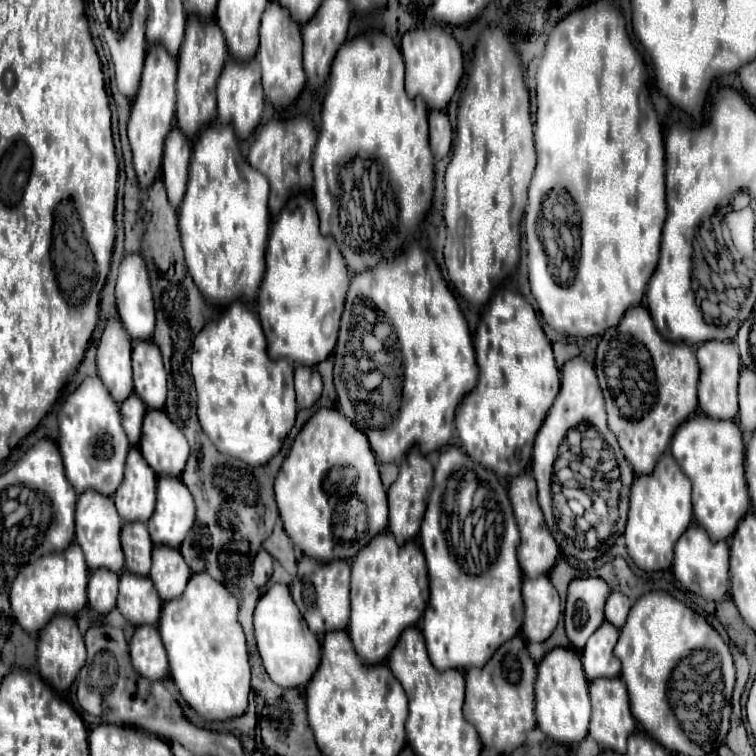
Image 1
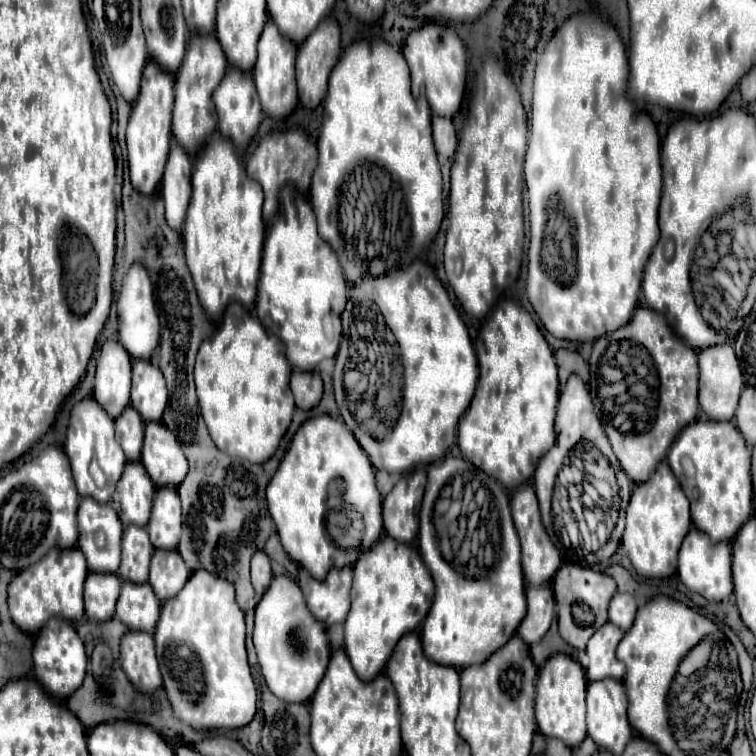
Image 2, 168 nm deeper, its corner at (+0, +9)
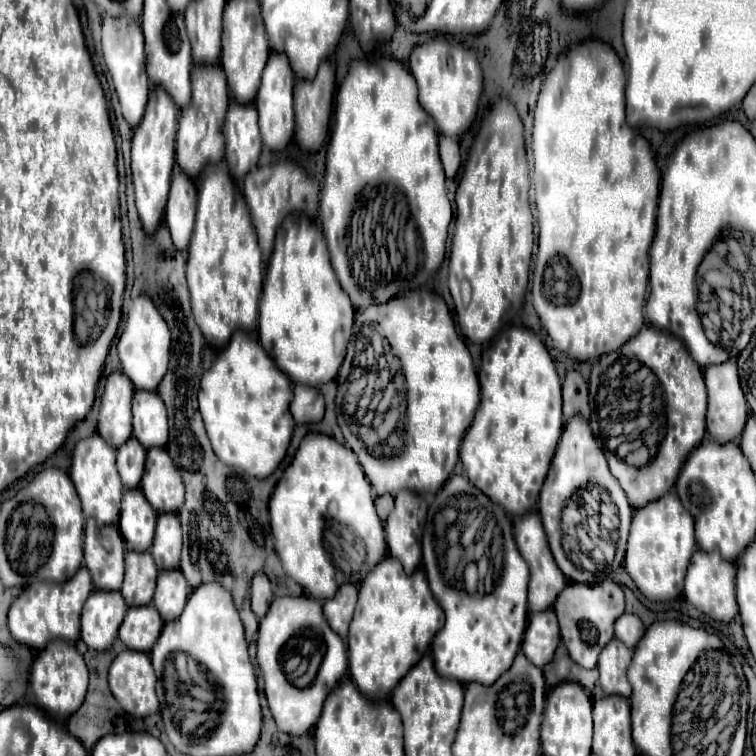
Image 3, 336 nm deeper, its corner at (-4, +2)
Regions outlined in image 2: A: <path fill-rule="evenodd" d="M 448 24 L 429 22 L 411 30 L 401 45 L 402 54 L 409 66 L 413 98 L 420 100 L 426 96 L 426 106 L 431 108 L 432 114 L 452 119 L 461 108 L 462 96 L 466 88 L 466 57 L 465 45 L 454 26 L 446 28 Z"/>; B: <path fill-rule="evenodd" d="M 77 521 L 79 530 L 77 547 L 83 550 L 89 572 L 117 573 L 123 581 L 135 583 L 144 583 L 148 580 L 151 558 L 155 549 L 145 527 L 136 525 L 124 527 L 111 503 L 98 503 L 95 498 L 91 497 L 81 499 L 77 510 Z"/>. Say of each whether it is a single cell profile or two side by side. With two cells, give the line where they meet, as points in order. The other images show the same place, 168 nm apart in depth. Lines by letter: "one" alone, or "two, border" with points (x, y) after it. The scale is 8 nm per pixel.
A: one
B: two, border (124, 527), (120, 539), (120, 562), (116, 570), (117, 572)

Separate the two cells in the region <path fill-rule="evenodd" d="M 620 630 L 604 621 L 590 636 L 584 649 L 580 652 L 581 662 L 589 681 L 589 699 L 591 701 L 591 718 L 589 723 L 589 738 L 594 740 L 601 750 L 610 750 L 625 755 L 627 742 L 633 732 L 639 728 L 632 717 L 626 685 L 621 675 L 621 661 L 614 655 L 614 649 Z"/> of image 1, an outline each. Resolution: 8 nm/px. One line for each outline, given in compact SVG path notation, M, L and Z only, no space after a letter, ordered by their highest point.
M604 621L585 643L580 654L584 674L589 682L621 675L621 661L613 653L619 635L620 630Z
M620 676L612 679L595 679L589 682L589 699L591 701L591 718L589 738L594 740L601 750L610 750L625 755L627 742L633 732L639 728L632 717L626 685Z

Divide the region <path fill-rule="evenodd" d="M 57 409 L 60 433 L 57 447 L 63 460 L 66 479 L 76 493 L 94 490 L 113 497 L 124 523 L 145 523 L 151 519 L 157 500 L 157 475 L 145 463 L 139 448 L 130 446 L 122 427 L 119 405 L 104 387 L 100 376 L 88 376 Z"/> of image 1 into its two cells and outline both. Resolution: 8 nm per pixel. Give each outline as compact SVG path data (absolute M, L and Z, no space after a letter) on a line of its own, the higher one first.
M88 376L57 409L60 433L57 447L63 460L66 479L76 493L94 490L113 497L122 484L127 455L131 449L122 427L119 405L104 387L100 376Z
M131 446L122 484L113 495L122 522L147 524L151 519L157 500L157 478L139 448Z

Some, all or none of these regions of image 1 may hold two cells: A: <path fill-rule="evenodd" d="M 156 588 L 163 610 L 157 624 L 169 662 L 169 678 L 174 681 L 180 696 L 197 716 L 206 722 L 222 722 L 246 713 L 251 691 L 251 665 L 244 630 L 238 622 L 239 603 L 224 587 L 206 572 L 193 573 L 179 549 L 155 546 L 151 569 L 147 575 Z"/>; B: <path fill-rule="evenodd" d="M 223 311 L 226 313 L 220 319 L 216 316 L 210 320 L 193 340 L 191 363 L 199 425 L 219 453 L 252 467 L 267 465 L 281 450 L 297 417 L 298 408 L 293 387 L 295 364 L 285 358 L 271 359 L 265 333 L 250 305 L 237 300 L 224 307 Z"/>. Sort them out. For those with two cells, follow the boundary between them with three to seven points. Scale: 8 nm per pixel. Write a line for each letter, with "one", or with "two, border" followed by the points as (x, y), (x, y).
A: two, border (193, 573), (187, 580), (182, 593), (177, 598), (163, 602)
B: one

